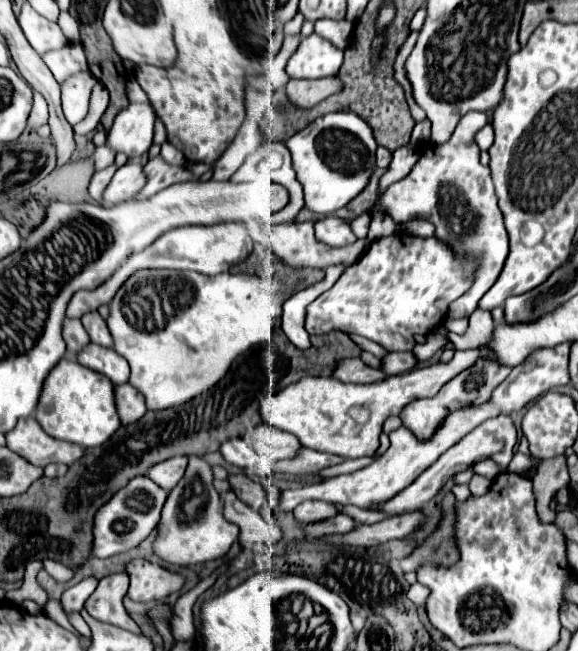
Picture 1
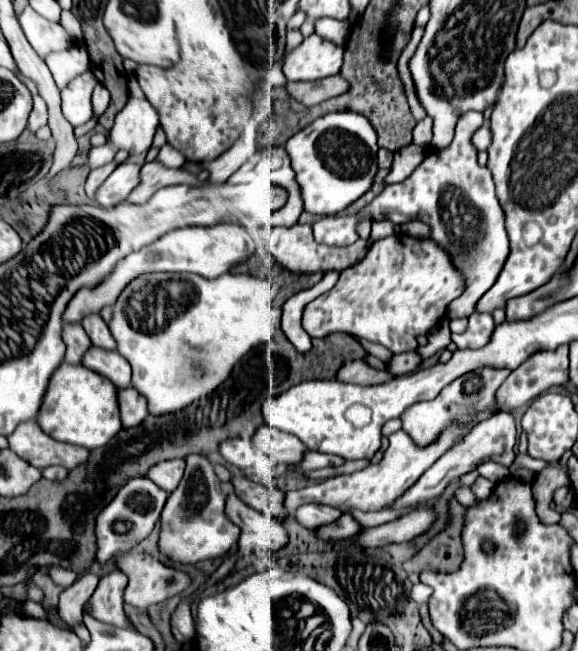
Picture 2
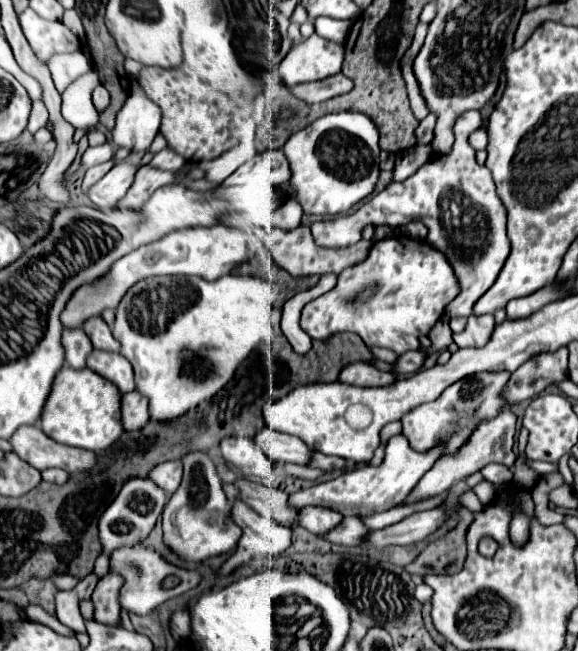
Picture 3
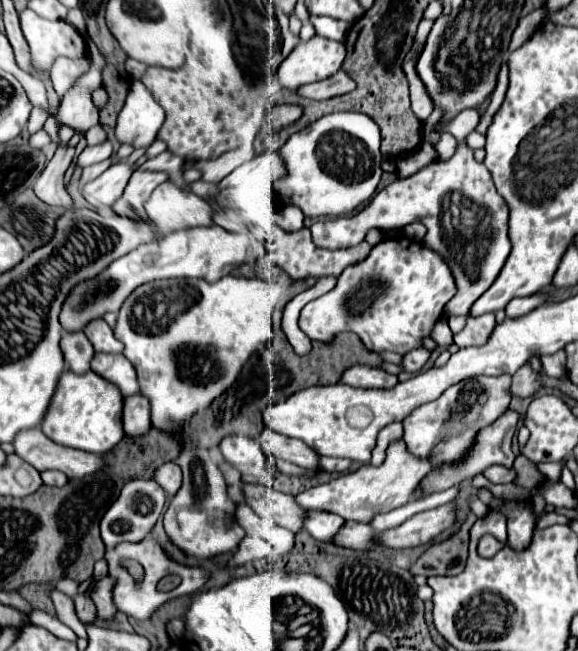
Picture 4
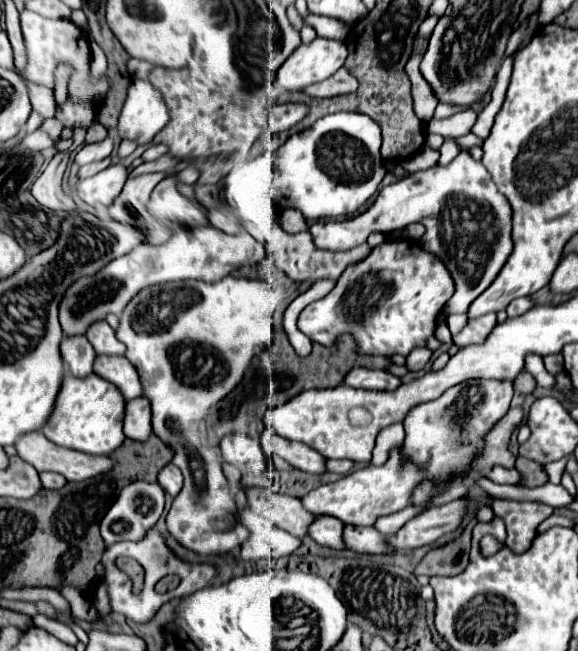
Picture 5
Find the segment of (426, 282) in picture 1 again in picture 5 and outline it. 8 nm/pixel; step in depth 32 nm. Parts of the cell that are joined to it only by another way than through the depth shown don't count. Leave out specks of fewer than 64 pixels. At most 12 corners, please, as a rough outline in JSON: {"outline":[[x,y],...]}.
{"outline":[[414,240],[350,264],[298,328],[328,348],[408,356],[452,276]]}

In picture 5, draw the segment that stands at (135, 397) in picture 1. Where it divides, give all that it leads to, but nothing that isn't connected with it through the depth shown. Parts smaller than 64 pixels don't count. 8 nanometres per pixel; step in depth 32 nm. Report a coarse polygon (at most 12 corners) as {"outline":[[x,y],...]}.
{"outline":[[148,398],[126,402],[124,434],[146,442],[152,432]]}

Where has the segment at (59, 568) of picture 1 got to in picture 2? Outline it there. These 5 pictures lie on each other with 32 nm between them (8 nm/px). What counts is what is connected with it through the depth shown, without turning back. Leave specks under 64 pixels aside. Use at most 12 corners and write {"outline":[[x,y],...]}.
{"outline":[[52,566],[48,574],[58,586],[68,588],[76,582],[72,570]]}

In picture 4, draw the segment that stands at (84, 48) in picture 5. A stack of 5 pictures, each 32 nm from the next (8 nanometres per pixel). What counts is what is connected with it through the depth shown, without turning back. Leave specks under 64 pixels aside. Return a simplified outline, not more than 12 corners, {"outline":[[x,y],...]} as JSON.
{"outline":[[20,14],[32,72],[50,78],[58,56],[82,60],[86,40],[64,20]]}

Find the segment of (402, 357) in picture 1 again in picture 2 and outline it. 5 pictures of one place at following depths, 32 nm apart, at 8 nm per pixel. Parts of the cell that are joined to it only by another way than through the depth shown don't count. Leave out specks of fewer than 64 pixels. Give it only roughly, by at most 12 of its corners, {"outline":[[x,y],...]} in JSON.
{"outline":[[418,352],[396,354],[388,362],[392,376],[418,370],[422,356]]}

